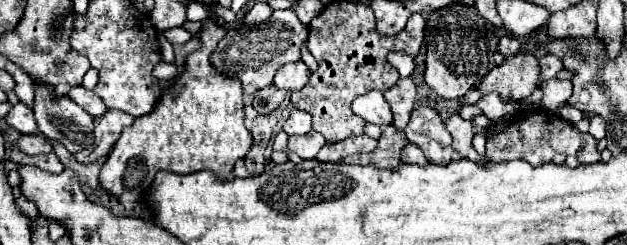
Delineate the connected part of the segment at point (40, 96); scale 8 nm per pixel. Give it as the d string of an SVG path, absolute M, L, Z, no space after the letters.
M35 83L33 113L39 131L47 139L63 143L69 151L77 153L93 143L93 117L67 95L51 95L51 89L43 83Z

